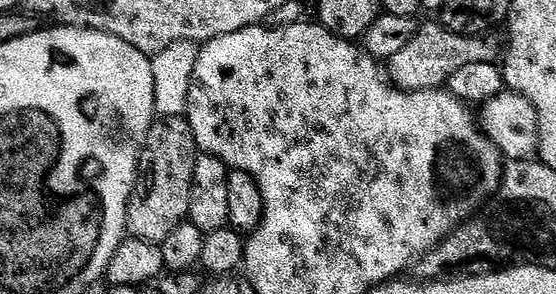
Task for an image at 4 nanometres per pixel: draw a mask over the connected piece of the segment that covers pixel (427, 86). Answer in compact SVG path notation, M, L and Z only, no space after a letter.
M441 22L426 23L415 30L414 36L400 53L388 61L388 78L399 91L437 91L449 84L452 73L464 69L464 65L492 63L499 58L500 47L490 37L458 35Z

